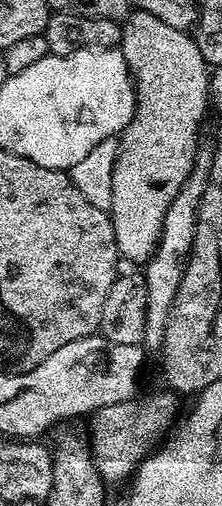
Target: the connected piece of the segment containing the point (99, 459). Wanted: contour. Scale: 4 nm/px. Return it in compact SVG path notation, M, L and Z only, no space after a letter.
M169 389L145 399L134 399L99 408L90 414L89 446L102 480L108 484L125 482L157 444L172 430L179 411L180 396Z

